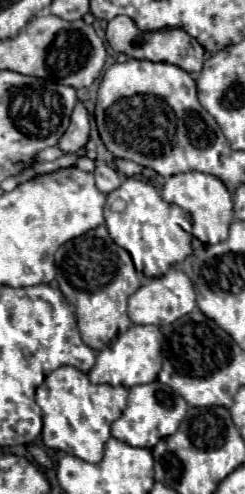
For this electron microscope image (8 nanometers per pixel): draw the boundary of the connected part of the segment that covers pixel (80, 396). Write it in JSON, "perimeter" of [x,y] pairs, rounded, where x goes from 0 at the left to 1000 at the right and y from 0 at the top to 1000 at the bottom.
{"perimeter":[[[253,741],[188,761],[147,789],[147,814],[171,826],[180,866],[171,899],[229,915],[318,923],[351,935],[408,935],[424,923],[424,899],[457,883],[449,862],[498,842],[522,814],[522,785],[449,777],[367,777],[359,761],[294,741]]]}

